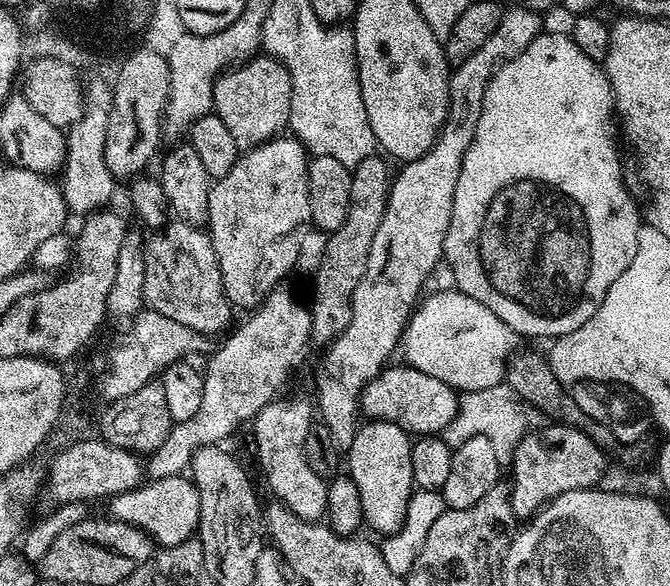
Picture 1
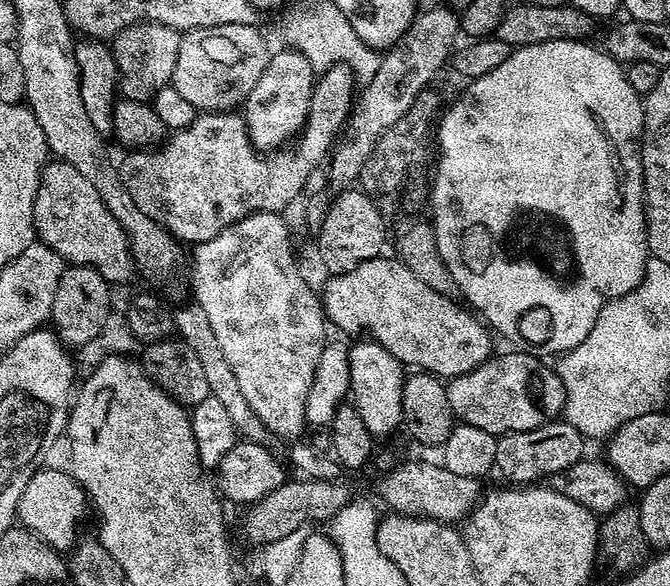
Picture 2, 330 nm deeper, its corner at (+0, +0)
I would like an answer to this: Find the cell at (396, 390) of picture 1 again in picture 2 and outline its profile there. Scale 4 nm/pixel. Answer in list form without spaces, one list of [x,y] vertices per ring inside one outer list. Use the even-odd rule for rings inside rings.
[[[508,350],[484,364],[447,381],[453,417],[459,423],[478,426],[497,438],[507,432],[525,432],[555,421],[563,413],[568,395],[555,367],[528,352]]]

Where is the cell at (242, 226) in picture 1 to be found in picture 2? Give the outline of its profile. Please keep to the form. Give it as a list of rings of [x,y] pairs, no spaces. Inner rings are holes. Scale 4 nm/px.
[[[273,51],[269,55],[266,70],[262,70],[262,78],[258,78],[254,90],[250,90],[242,105],[244,124],[248,127],[248,139],[261,154],[275,153],[295,140],[304,131],[312,105],[313,66],[301,52],[285,51]]]

